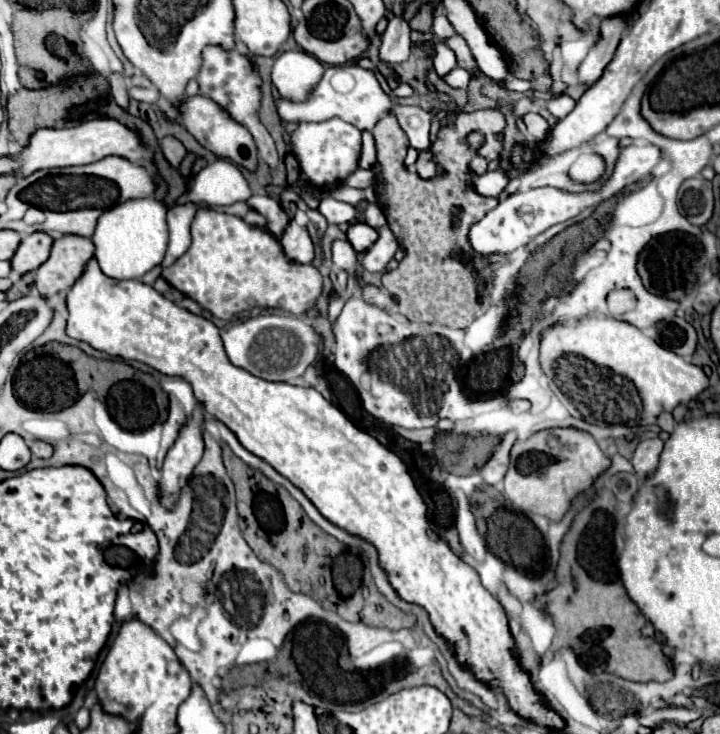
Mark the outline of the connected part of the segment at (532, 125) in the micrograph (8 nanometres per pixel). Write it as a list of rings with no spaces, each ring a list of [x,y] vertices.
[[[526,113],[524,117],[522,117],[522,121],[526,123],[526,127],[528,127],[528,133],[530,133],[530,137],[532,137],[532,141],[536,141],[536,143],[540,143],[540,141],[544,141],[544,137],[548,135],[548,129],[550,129],[550,125],[538,115],[538,113]]]

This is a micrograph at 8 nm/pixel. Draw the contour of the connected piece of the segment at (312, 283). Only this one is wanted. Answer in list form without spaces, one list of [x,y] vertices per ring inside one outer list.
[[[198,209],[192,221],[190,249],[174,265],[162,269],[162,277],[218,319],[230,319],[254,307],[304,315],[322,293],[320,271],[314,265],[290,261],[266,227],[250,227],[236,215],[210,209]]]

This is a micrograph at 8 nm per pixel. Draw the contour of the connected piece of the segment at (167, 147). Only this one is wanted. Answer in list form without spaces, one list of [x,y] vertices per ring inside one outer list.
[[[164,137],[160,141],[160,147],[162,147],[162,153],[164,153],[166,161],[174,167],[186,157],[186,147],[176,137]]]

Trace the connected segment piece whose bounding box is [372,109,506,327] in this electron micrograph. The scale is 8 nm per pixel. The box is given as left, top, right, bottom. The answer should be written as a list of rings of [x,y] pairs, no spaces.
[[[496,109],[460,113],[454,121],[454,131],[448,137],[446,161],[438,161],[438,167],[442,167],[446,175],[438,175],[430,181],[424,181],[416,173],[408,173],[404,169],[408,137],[392,113],[382,117],[372,129],[378,153],[374,169],[378,183],[382,183],[378,201],[386,209],[386,219],[392,233],[406,251],[404,259],[394,271],[394,277],[382,277],[382,285],[396,299],[398,313],[406,315],[410,321],[466,327],[472,323],[472,319],[476,319],[478,309],[482,309],[480,293],[484,289],[486,265],[480,261],[480,257],[476,257],[476,253],[472,253],[472,247],[468,245],[468,229],[472,223],[480,221],[484,213],[494,209],[498,199],[482,197],[474,191],[472,173],[468,169],[474,153],[466,143],[466,137],[472,131],[478,131],[484,137],[484,143],[476,155],[496,159],[496,155],[502,151],[498,135],[502,133],[504,125],[504,115]]]

